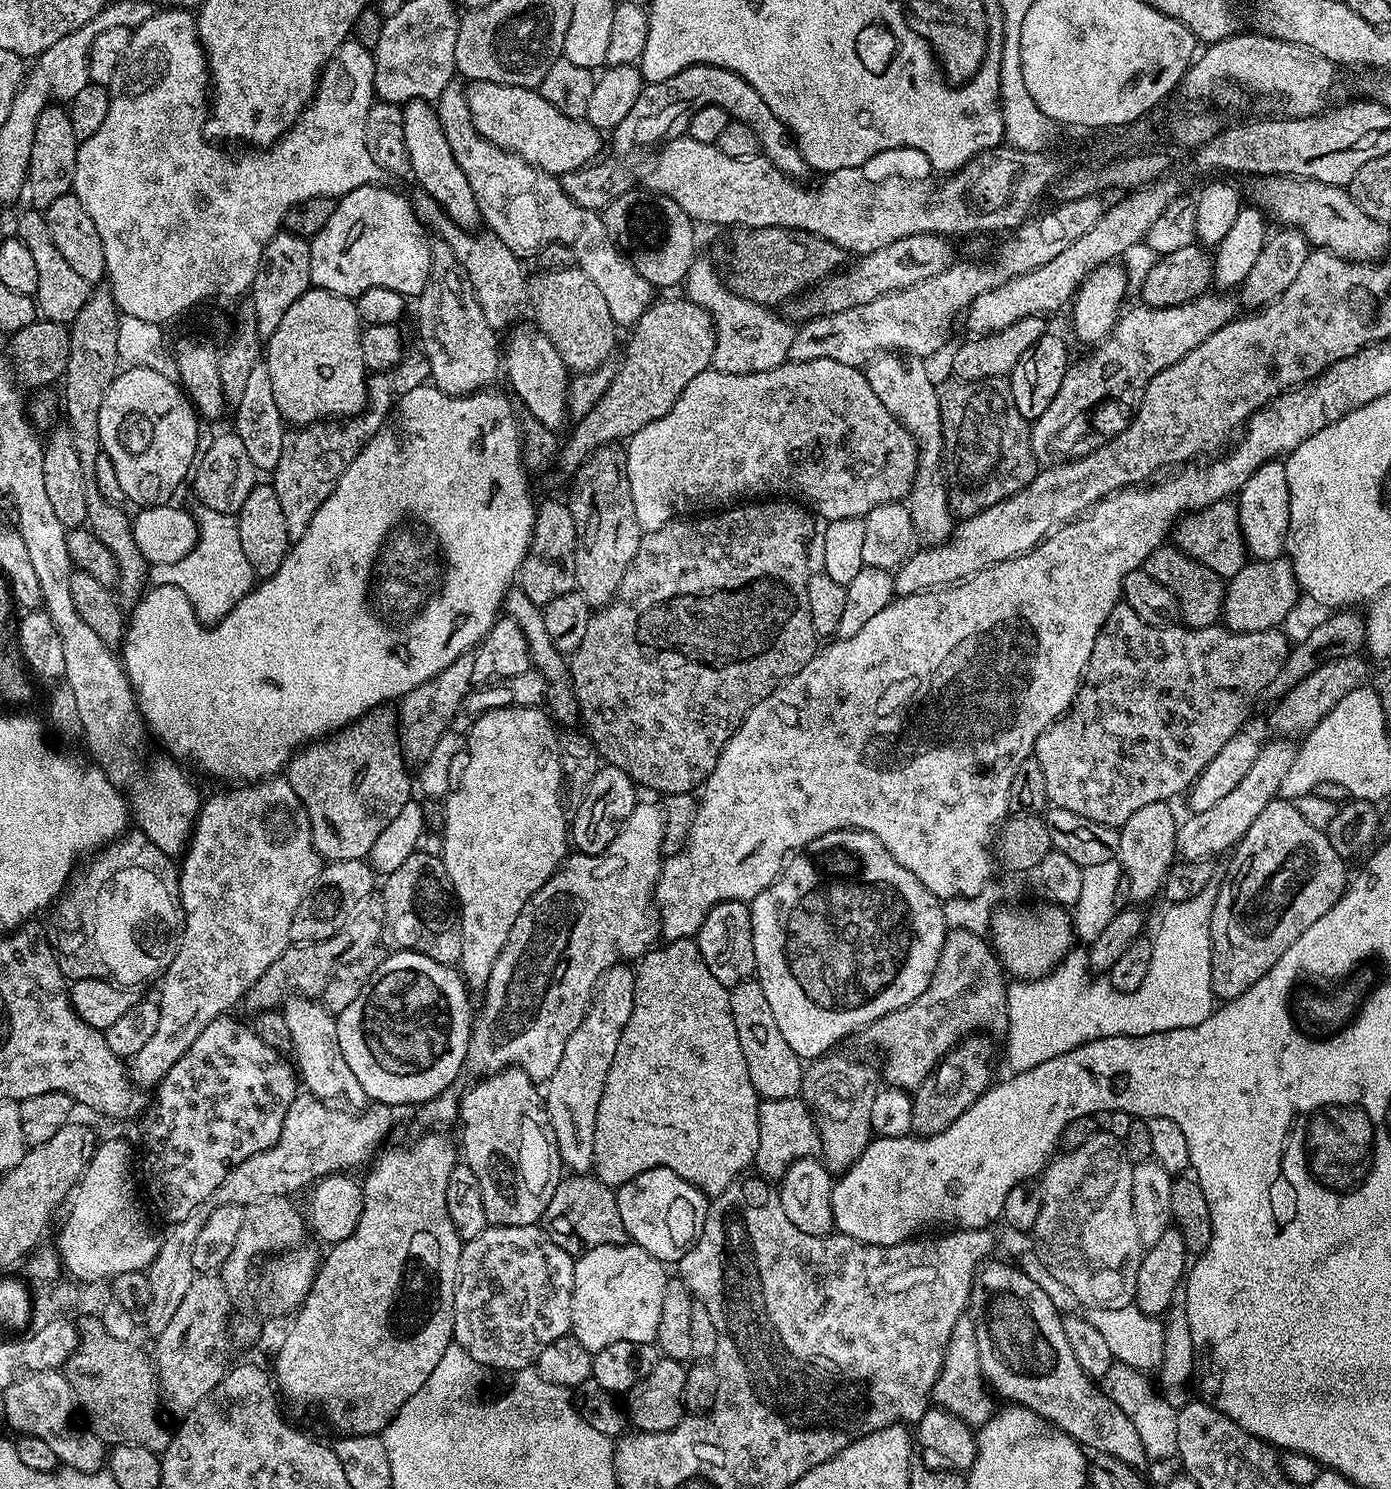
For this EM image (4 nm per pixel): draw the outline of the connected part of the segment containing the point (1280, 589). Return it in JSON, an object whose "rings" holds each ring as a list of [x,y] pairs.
{"rings":[[[1258,560],[1245,562],[1242,570],[1232,576],[1225,585],[1221,617],[1233,632],[1261,632],[1267,628],[1279,629],[1280,623],[1292,612],[1296,599],[1301,599],[1300,583],[1292,569],[1292,561]]]}

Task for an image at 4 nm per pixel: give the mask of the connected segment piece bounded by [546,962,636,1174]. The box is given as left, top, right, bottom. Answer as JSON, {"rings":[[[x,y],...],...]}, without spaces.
{"rings":[[[624,962],[604,971],[592,993],[592,999],[588,1001],[582,1022],[578,1022],[578,1030],[570,1034],[570,1042],[566,1042],[566,1050],[562,1050],[558,1070],[554,1070],[546,1082],[546,1107],[550,1126],[554,1126],[560,1163],[565,1169],[572,1168],[568,1170],[576,1174],[592,1172],[598,1102],[602,1102],[606,1074],[610,1074],[610,1062],[614,1062],[618,1038],[622,1038],[622,1030],[626,1030],[626,1022],[630,1022],[630,1010],[634,1010],[635,981],[635,971]]]}

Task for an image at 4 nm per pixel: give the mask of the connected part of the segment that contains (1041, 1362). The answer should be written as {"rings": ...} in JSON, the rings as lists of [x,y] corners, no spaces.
{"rings":[[[985,1263],[977,1272],[975,1280],[972,1281],[972,1299],[970,1301],[970,1315],[976,1322],[976,1337],[978,1338],[978,1358],[982,1366],[982,1374],[985,1381],[993,1393],[997,1397],[1005,1396],[1005,1401],[1011,1402],[1013,1405],[1029,1408],[1034,1414],[1038,1414],[1043,1420],[1047,1420],[1060,1431],[1067,1434],[1070,1438],[1074,1438],[1077,1444],[1085,1449],[1091,1450],[1096,1454],[1105,1456],[1113,1456],[1116,1460],[1126,1462],[1130,1467],[1137,1470],[1143,1469],[1143,1464],[1149,1463],[1146,1450],[1142,1450],[1142,1438],[1138,1438],[1138,1430],[1134,1430],[1134,1422],[1130,1422],[1130,1418],[1126,1418],[1126,1414],[1122,1414],[1122,1410],[1118,1410],[1118,1406],[1111,1400],[1103,1390],[1103,1387],[1093,1377],[1088,1376],[1082,1370],[1082,1366],[1078,1366],[1078,1358],[1074,1358],[1074,1350],[1070,1350],[1070,1342],[1066,1342],[1066,1330],[1064,1329],[1064,1321],[1062,1313],[1055,1308],[1054,1303],[1046,1296],[1045,1291],[1039,1288],[1037,1283],[1032,1282],[1027,1274],[1021,1272],[1019,1267],[1008,1264],[991,1264]]]}

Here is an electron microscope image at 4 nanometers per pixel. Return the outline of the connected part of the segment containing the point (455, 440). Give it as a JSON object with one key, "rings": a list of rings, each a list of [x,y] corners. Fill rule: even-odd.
{"rings":[[[425,386],[399,397],[390,419],[376,431],[358,458],[350,462],[330,498],[326,498],[326,502],[318,506],[318,514],[310,518],[306,534],[302,534],[302,538],[289,547],[282,566],[278,566],[272,576],[263,577],[215,624],[209,626],[199,620],[186,594],[182,594],[182,590],[173,584],[157,583],[157,588],[149,587],[135,601],[133,608],[136,609],[127,617],[124,639],[118,652],[147,731],[160,739],[169,757],[193,756],[202,771],[220,780],[232,780],[228,782],[267,780],[275,777],[279,773],[276,771],[279,768],[281,771],[305,744],[340,731],[359,720],[365,712],[387,705],[387,700],[399,701],[410,690],[422,686],[422,682],[446,670],[450,662],[469,655],[475,649],[501,615],[504,597],[517,579],[532,541],[537,509],[528,493],[530,476],[521,456],[520,426],[517,413],[512,413],[513,401],[508,401],[500,392],[492,391],[448,396],[435,386]]]}

